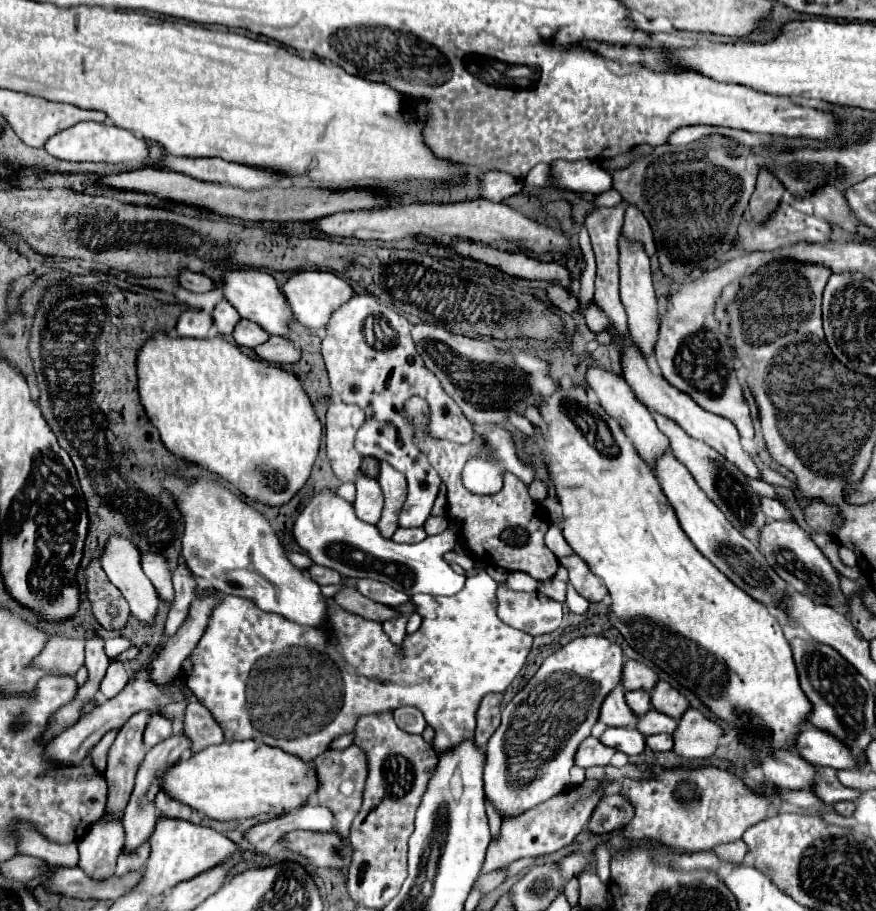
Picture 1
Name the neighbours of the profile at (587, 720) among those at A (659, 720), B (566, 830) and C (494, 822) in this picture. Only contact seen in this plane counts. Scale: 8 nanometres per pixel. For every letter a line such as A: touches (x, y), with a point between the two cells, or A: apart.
A: apart
B: touches (539, 804)
C: touches (493, 807)

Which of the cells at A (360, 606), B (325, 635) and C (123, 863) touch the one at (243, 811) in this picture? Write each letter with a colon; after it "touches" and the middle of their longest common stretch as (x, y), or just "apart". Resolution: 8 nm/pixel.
A: apart
B: touches (272, 746)
C: apart

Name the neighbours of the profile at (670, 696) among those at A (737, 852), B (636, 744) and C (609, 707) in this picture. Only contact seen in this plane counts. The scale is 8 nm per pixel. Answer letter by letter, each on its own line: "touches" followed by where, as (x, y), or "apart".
A: apart
B: apart
C: apart

